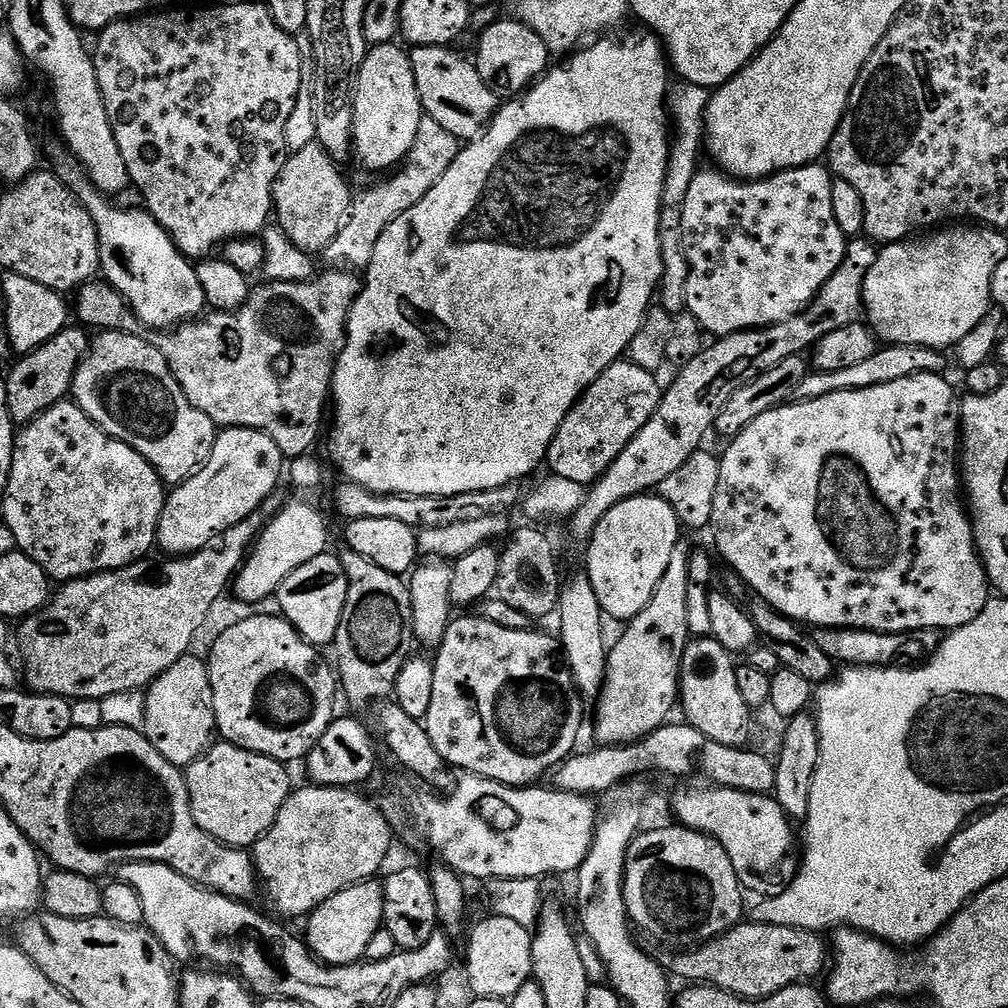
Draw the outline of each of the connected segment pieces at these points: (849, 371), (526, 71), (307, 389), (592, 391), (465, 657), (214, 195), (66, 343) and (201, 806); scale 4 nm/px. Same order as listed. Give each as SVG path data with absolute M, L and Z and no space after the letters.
M905 344L880 346L877 347L874 354L870 354L870 358L858 362L858 366L849 366L846 370L834 370L833 372L813 371L802 382L802 386L798 386L795 399L813 400L835 392L873 388L874 386L882 386L886 382L898 382L898 378L906 378L923 372L940 374L945 371L943 369L944 356L943 351L926 346L906 346Z
M515 18L495 20L491 26L479 33L480 41L476 44L474 63L482 82L490 86L490 90L501 101L523 97L524 93L548 71L550 53L546 42L530 30L523 22Z
M330 271L334 272L328 272L325 276L317 275L311 280L303 280L302 282L278 282L277 280L263 282L264 284L258 285L257 288L255 285L249 291L244 305L234 309L233 312L212 310L197 319L179 325L175 330L168 330L157 335L160 337L155 337L154 343L166 358L178 386L182 386L186 398L192 403L192 406L202 410L202 414L206 414L206 418L210 418L221 429L253 428L259 432L265 432L267 436L274 438L274 442L278 442L278 450L282 450L282 454L286 458L309 455L313 451L311 448L315 446L316 439L320 436L320 423L324 420L324 407L329 407L330 404L332 375L344 349L344 343L348 341L348 315L352 309L352 303L356 301L356 295L360 293L362 287L361 277L351 271Z
M628 358L609 366L576 401L562 426L558 426L558 434L554 434L546 457L547 471L558 478L593 485L658 410L662 384L655 378L651 371Z
M479 614L453 619L449 624L444 640L434 656L434 698L430 698L430 710L423 718L424 729L430 734L430 742L434 742L434 750L443 758L445 765L456 767L460 772L473 772L482 778L490 778L494 782L509 784L511 788L523 788L535 785L544 775L560 767L569 756L577 751L576 743L580 740L580 727L584 724L585 701L572 680L572 671L562 659L562 649L555 635L547 636L535 630L506 630L506 626L494 626L494 622L485 620Z
M260 2L260 4L216 4L213 8L188 8L185 12L164 12L161 16L152 15L156 14L141 14L135 18L113 20L109 28L103 29L99 33L100 41L97 42L96 48L94 44L98 86L102 90L102 98L106 102L106 114L110 118L110 126L114 130L114 139L118 142L118 150L122 150L122 158L126 161L126 170L132 179L131 187L133 189L137 188L140 191L140 196L144 199L143 207L160 223L162 230L166 230L166 234L170 234L170 238L176 243L180 253L183 256L187 256L193 262L199 262L213 255L212 248L217 247L216 249L219 249L221 245L229 240L259 237L269 227L268 219L270 221L273 219L272 185L290 155L290 145L286 142L286 122L290 122L290 114L294 114L296 100L300 97L301 87L305 83L304 60L300 57L299 43L301 41L295 36L286 34L286 30L278 30L278 22L274 22L274 18L270 18L270 10L268 9L267 3L264 2Z
M69 326L59 332L50 342L46 342L33 352L21 355L20 360L6 376L6 402L8 413L12 415L13 425L29 424L33 418L40 416L48 408L54 407L59 400L65 399L72 391L72 378L80 359L88 352L90 336L83 327Z
M227 742L212 747L186 769L190 806L198 826L231 848L251 849L278 818L290 791L283 763Z

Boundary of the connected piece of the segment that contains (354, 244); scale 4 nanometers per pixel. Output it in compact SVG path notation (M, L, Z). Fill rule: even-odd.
M421 115L418 133L414 145L405 156L398 171L392 178L376 186L376 184L359 191L349 210L349 215L339 230L337 236L324 251L324 258L334 263L331 265L346 265L349 269L362 272L373 260L374 248L378 238L385 232L386 226L398 218L406 210L422 200L437 185L439 178L454 162L460 149L460 142L448 130L443 130L438 122L426 115Z

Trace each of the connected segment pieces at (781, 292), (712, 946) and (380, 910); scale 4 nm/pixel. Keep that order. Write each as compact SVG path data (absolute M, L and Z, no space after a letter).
M823 163L807 164L801 168L791 168L785 172L778 172L774 176L767 176L765 180L737 180L719 170L712 172L701 171L690 182L690 190L686 190L686 198L679 205L681 214L681 246L684 248L686 262L689 263L689 277L685 282L686 312L694 317L707 335L712 338L733 336L735 332L748 332L752 328L774 326L778 322L786 322L786 318L794 318L806 307L812 299L826 286L826 282L842 266L844 255L848 249L848 240L842 226L834 219L834 201L830 199L832 193L833 173Z
M741 922L736 927L715 936L712 940L705 940L703 944L691 950L680 950L672 961L667 961L666 968L673 977L681 976L684 982L695 982L700 986L721 988L730 994L742 997L743 1000L761 1000L770 994L778 994L791 984L802 984L815 981L820 971L823 973L830 964L830 944L818 932L802 930L794 926L770 926L769 924L754 924Z
M379 879L363 880L322 902L307 917L306 943L322 964L355 964L364 960L366 945L384 923L384 886Z

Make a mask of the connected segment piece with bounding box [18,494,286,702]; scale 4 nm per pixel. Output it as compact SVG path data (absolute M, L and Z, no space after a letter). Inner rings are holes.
M280 494L266 497L264 504L257 512L250 514L250 518L238 522L238 526L230 526L230 530L222 530L222 534L218 534L218 538L210 538L202 550L190 556L165 559L156 580L152 576L144 577L145 565L137 562L127 568L119 568L117 572L97 572L94 576L85 576L83 580L61 583L57 587L60 589L57 592L55 589L54 595L39 612L25 616L18 624L20 656L28 671L27 687L33 692L64 696L73 702L99 702L110 694L147 689L167 668L174 666L174 662L188 655L190 638L205 621L210 606L229 591L240 565L244 563L265 524L285 503L285 497L280 497Z

